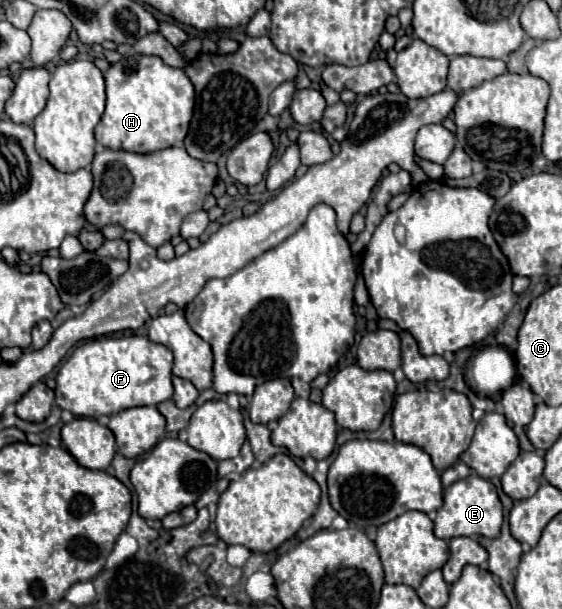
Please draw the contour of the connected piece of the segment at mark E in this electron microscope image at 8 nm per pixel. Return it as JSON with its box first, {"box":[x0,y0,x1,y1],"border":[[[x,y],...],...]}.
{"box":[435,473,503,539],"border":[[[473,473],[447,487],[443,497],[443,507],[437,511],[435,517],[435,535],[439,539],[453,539],[461,535],[497,537],[501,533],[501,525],[503,525],[503,505],[499,501],[495,485]]]}

